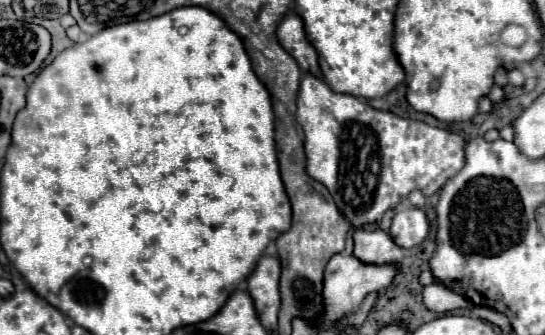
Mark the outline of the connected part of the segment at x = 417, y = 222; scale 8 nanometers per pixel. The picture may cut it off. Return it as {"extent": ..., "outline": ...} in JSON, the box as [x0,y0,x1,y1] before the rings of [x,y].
{"extent":[389,207,429,249],"outline":[[[403,207],[395,213],[389,235],[399,247],[411,249],[421,245],[427,233],[429,233],[429,223],[425,219],[425,213],[421,209]]]}

